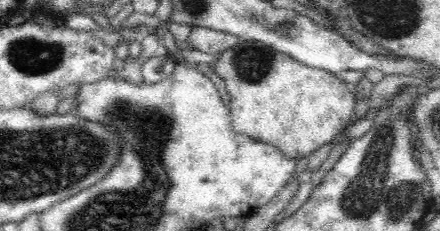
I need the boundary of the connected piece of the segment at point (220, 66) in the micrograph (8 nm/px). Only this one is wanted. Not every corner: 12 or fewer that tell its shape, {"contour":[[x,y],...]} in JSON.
{"contour":[[238,36],[235,132],[298,161],[356,120],[343,79]]}

